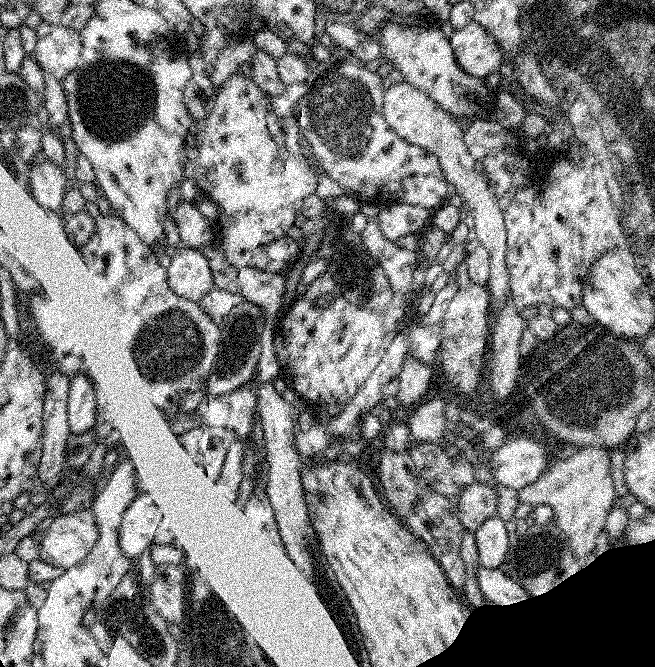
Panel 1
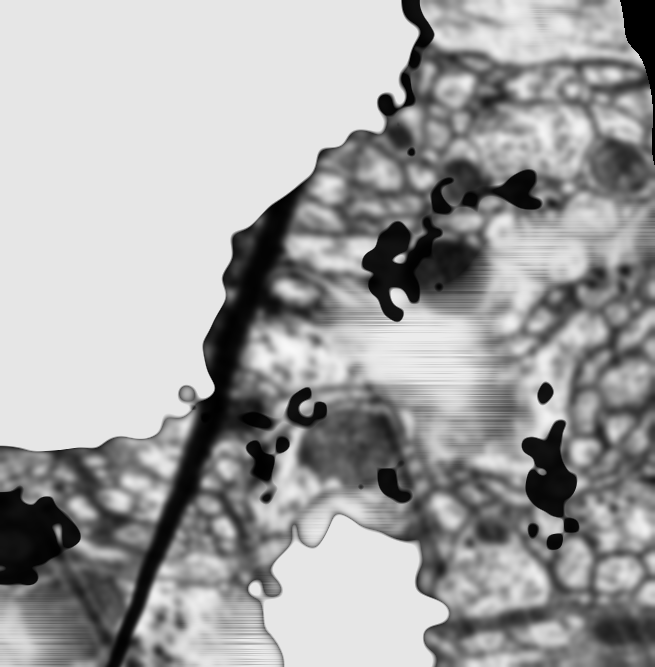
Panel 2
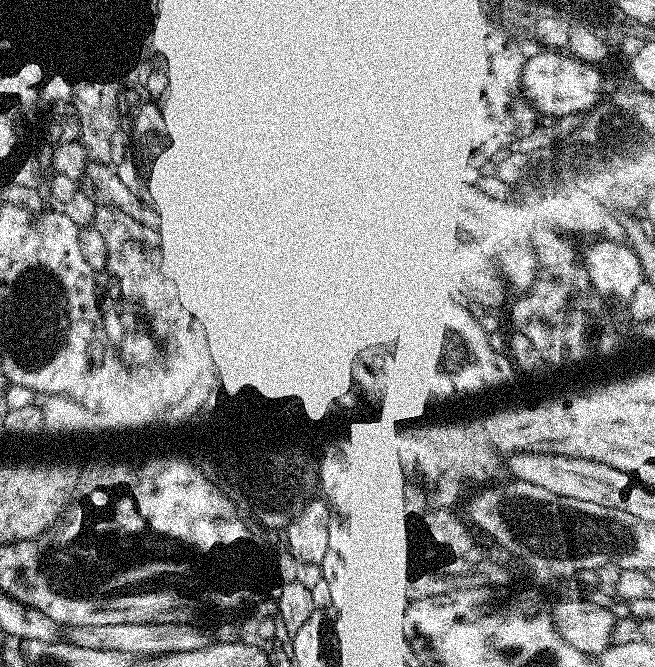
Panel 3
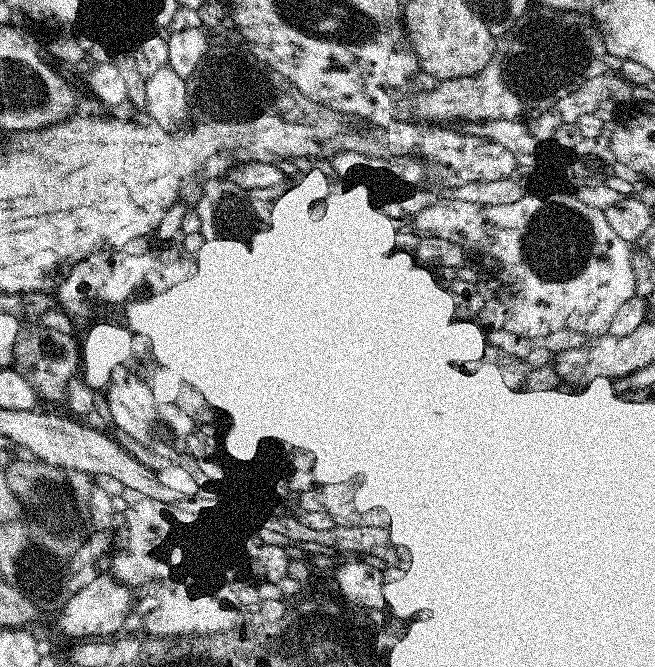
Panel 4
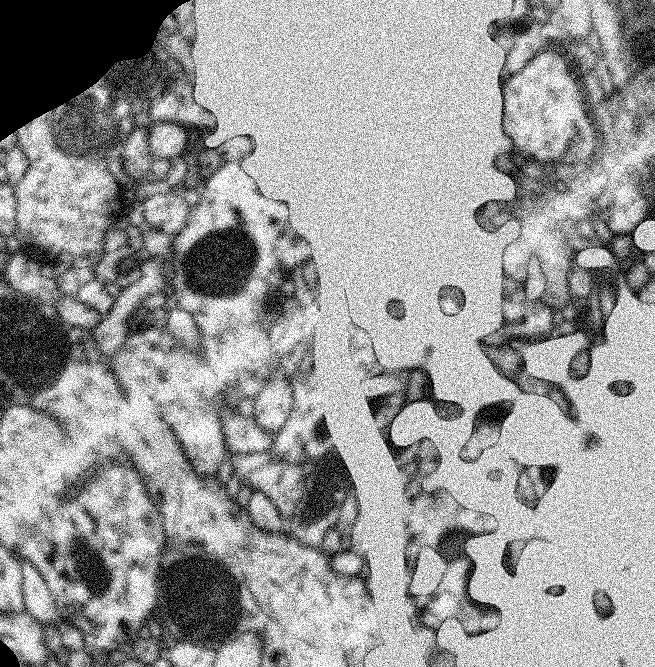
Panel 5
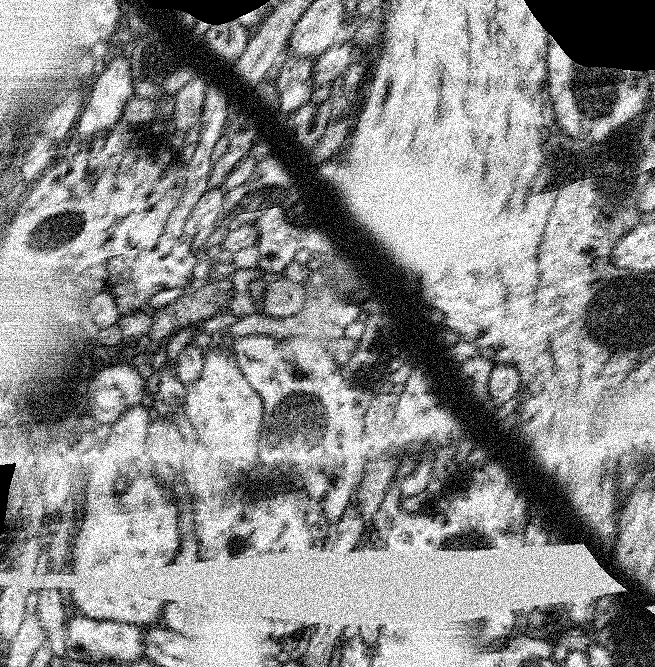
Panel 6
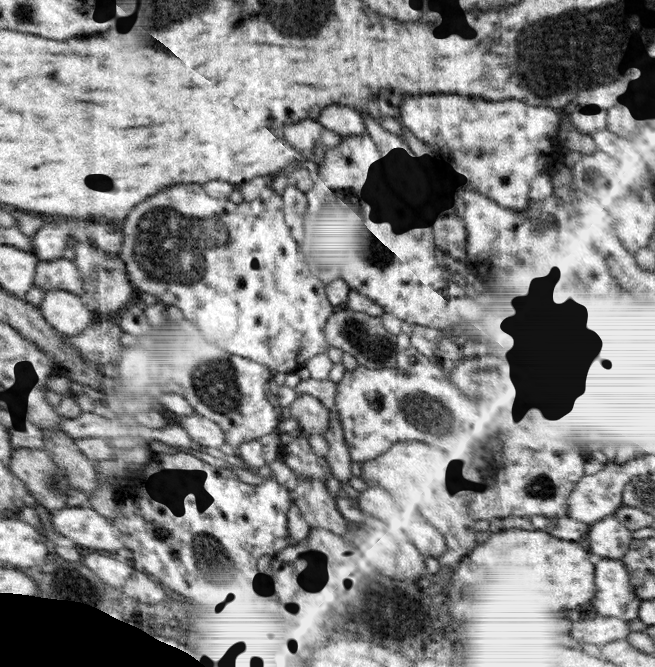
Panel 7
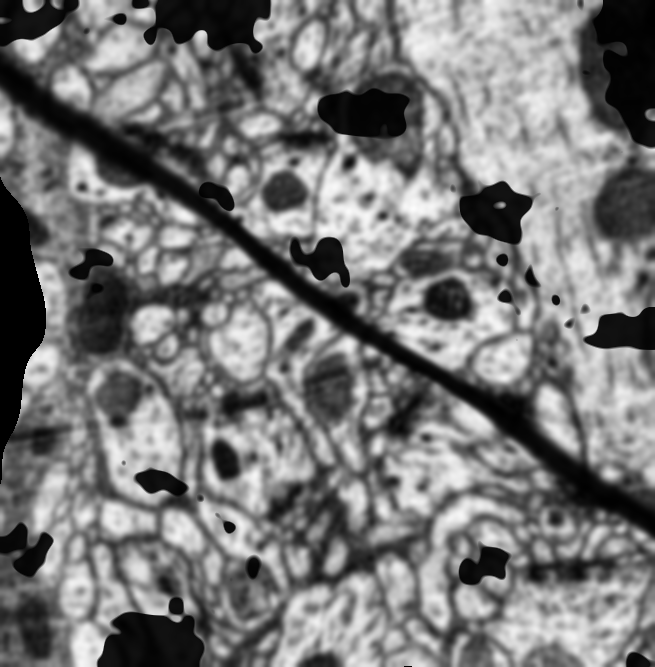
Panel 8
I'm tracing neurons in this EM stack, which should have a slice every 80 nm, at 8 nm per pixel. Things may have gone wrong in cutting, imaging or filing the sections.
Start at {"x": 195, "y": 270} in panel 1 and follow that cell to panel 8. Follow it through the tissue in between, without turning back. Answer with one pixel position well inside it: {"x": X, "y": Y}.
{"x": 498, "y": 364}

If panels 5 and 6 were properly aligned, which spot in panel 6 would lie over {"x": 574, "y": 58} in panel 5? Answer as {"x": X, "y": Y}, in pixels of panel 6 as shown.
{"x": 62, "y": 592}

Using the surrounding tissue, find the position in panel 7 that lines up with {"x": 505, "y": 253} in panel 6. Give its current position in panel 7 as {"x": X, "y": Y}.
{"x": 229, "y": 122}

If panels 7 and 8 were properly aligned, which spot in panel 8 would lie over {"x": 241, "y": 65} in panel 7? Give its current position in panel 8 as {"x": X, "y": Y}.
{"x": 555, "y": 167}

